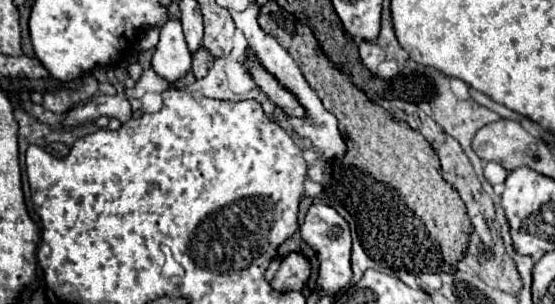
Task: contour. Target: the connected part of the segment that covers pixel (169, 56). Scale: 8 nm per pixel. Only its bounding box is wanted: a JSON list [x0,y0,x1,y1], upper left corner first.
[152,20,192,82]

